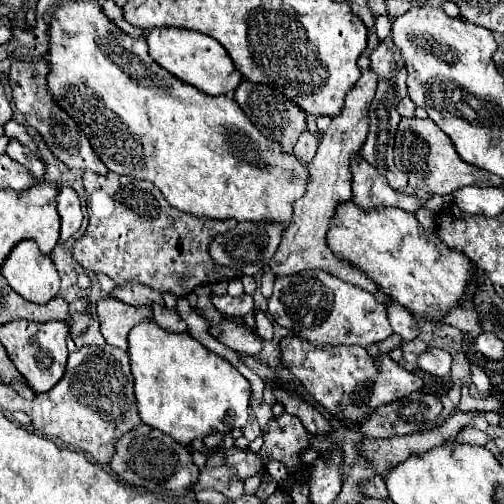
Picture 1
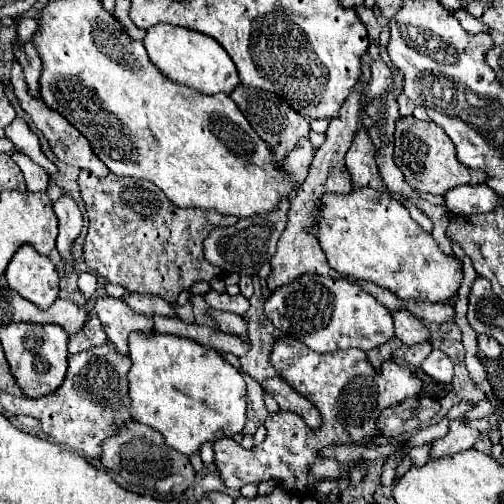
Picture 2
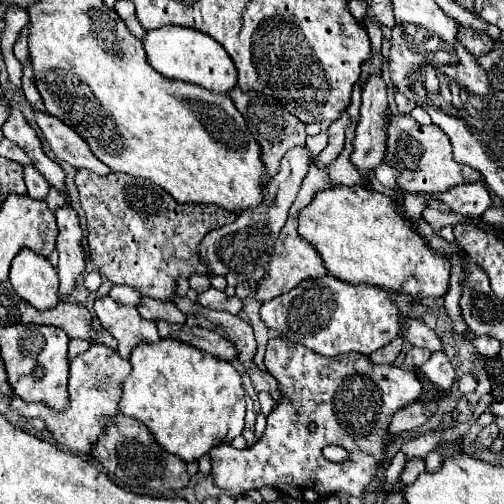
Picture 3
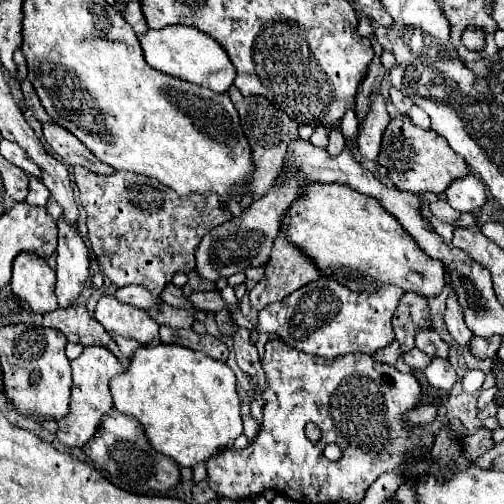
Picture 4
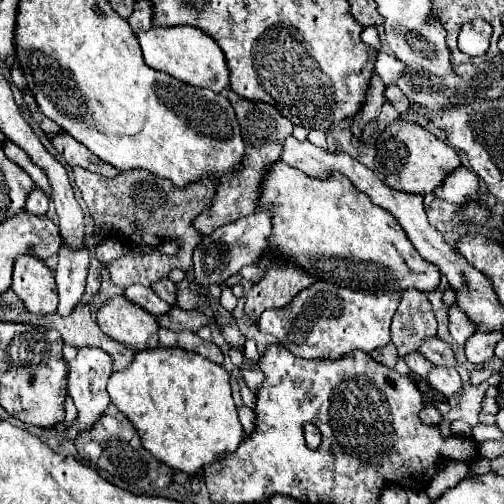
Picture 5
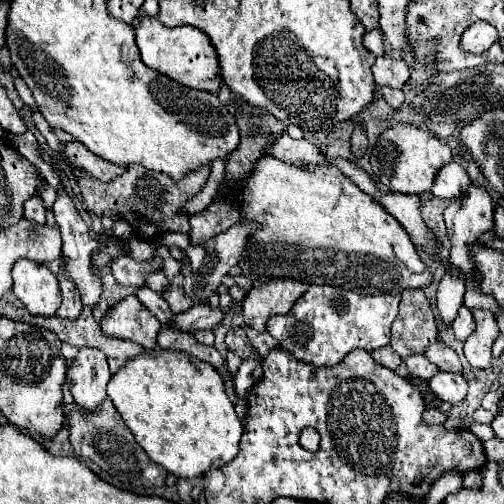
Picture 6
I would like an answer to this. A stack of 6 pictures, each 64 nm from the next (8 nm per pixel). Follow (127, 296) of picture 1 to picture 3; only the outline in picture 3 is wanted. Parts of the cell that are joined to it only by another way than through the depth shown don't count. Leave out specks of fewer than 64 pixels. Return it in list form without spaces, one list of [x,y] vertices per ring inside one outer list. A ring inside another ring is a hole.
[[[142,298],[140,304],[136,306],[140,316],[148,320],[168,320],[172,324],[180,324],[186,320],[186,314],[182,314],[174,302],[162,302],[162,300],[152,300],[152,298]]]

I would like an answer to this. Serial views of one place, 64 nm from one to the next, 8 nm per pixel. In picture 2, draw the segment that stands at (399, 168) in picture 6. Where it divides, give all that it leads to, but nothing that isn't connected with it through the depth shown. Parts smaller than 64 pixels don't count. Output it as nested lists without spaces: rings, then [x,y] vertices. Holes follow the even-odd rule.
[[[414,116],[400,118],[396,122],[396,132],[394,132],[394,164],[404,172],[406,182],[420,190],[420,192],[430,192],[430,194],[440,194],[444,196],[448,190],[460,186],[460,184],[484,184],[488,176],[480,170],[464,168],[456,160],[454,144],[448,140],[444,132],[440,132],[440,126],[432,122],[420,122]]]

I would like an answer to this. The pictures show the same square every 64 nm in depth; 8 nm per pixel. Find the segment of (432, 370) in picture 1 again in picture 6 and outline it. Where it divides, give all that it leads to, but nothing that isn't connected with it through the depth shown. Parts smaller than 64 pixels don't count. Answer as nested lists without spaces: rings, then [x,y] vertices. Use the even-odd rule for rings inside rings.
[[[438,372],[438,374],[432,376],[432,380],[430,380],[430,388],[432,388],[432,392],[434,392],[440,400],[450,402],[450,404],[456,404],[456,402],[460,402],[460,400],[466,396],[468,384],[466,384],[466,380],[462,378],[462,374]]]

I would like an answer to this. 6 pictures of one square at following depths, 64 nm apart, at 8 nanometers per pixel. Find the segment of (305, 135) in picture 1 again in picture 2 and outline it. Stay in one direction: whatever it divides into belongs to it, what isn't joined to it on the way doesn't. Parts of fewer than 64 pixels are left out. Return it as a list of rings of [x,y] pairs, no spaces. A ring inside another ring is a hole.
[[[304,138],[304,140],[300,140],[300,142],[296,144],[296,148],[286,156],[284,168],[286,168],[292,176],[296,176],[296,182],[298,182],[298,184],[304,182],[304,178],[306,178],[306,174],[308,174],[308,168],[310,168],[310,164],[312,164],[314,152],[316,152],[316,150],[314,150],[312,142],[310,142],[308,138]]]

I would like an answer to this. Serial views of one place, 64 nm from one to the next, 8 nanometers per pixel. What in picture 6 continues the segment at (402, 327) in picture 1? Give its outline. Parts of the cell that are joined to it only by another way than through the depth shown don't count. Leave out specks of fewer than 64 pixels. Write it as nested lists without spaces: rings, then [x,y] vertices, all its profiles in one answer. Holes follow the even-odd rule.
[[[440,340],[430,344],[424,350],[424,356],[444,372],[462,372],[462,364],[458,360],[458,354],[452,348],[448,348],[444,342],[440,342]]]

